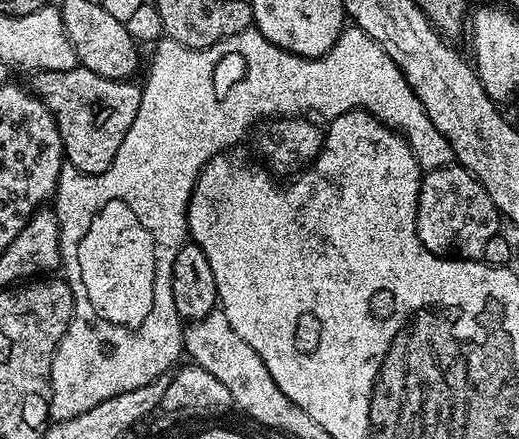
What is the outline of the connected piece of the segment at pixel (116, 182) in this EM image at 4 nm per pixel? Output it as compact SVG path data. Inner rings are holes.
M253 26L246 28L240 34L232 34L232 38L224 38L207 48L186 48L180 42L162 38L162 41L154 48L154 57L150 60L150 77L147 78L146 84L141 85L141 90L140 110L133 119L132 126L128 126L128 134L124 136L120 148L116 150L116 158L113 159L111 166L108 166L108 170L104 170L99 176L84 176L80 170L76 170L76 166L67 163L60 170L58 189L54 191L52 197L52 211L58 217L58 229L60 230L61 267L66 268L64 279L70 285L74 299L74 316L52 358L50 420L54 422L76 418L92 410L92 406L100 406L100 402L108 402L108 398L116 398L116 394L128 394L128 390L140 390L140 386L148 386L148 382L152 382L157 376L167 375L179 363L178 355L181 357L184 352L184 322L178 316L176 302L172 302L172 278L174 277L172 266L176 262L176 254L188 240L186 207L198 175L202 173L202 168L217 153L229 149L233 145L230 143L240 139L261 116L285 118L299 114L313 114L315 117L333 118L345 112L361 110L378 117L379 120L401 132L406 137L406 141L410 143L410 149L414 151L419 168L423 170L443 168L454 160L452 146L443 138L440 130L436 130L432 118L428 118L420 98L416 98L412 86L408 86L396 62L392 62L392 58L388 58L386 51L372 38L368 38L368 34L364 34L364 30L360 30L357 26L343 27L342 33L338 35L338 41L322 56L297 56L286 52L283 48L278 48L272 42L268 42L268 38L264 38L264 34L260 34Z

